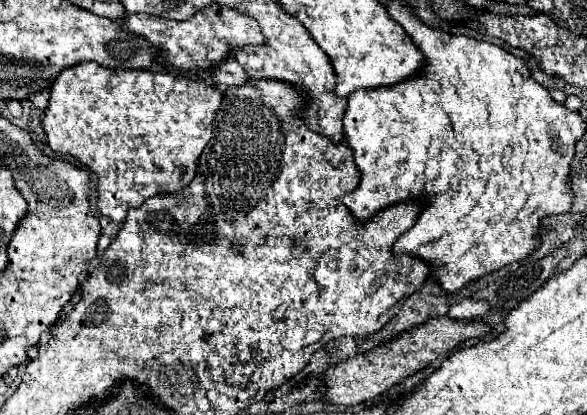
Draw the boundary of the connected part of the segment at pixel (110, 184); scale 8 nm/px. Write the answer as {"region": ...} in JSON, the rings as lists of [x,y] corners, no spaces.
{"region":[[[88,61],[60,72],[52,84],[42,126],[50,148],[58,156],[74,156],[98,176],[100,214],[114,222],[124,222],[130,208],[158,194],[180,192],[194,178],[198,158],[212,138],[212,122],[220,110],[220,102],[222,96],[216,88],[208,88],[204,82],[196,82],[188,76],[176,80],[164,70],[115,70]]]}

